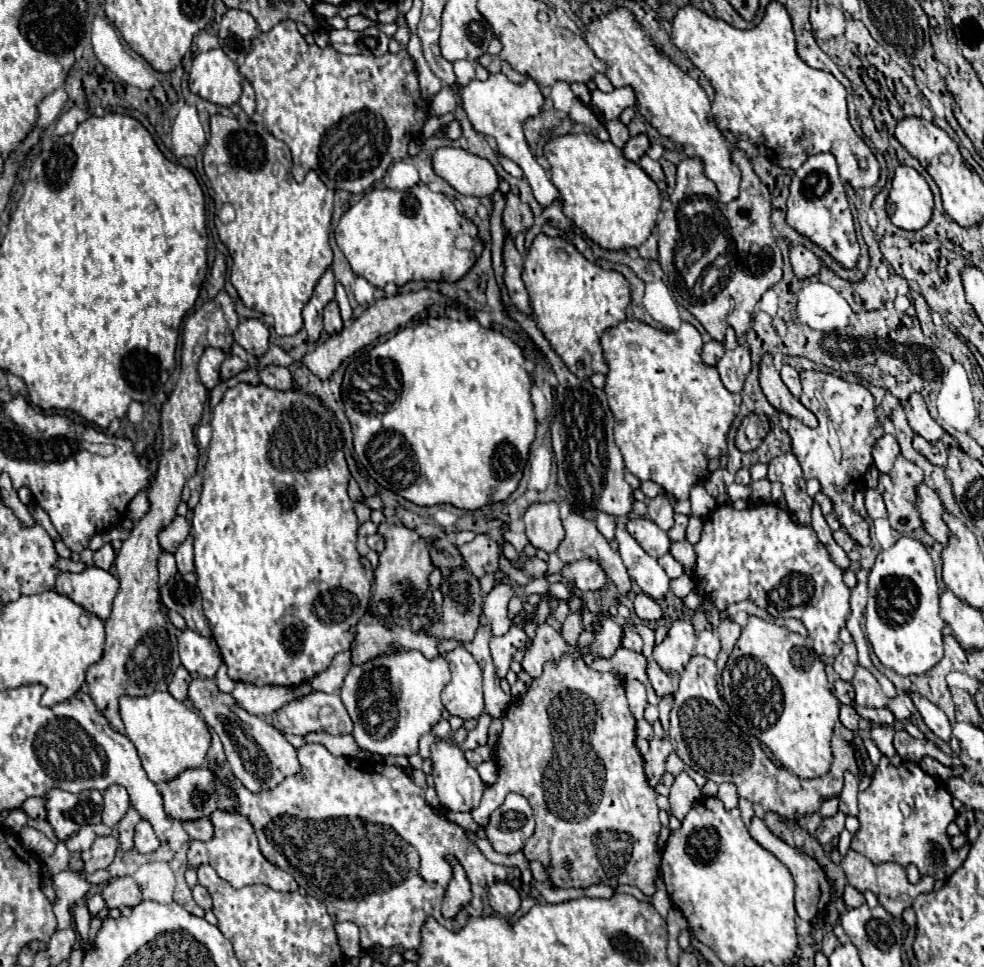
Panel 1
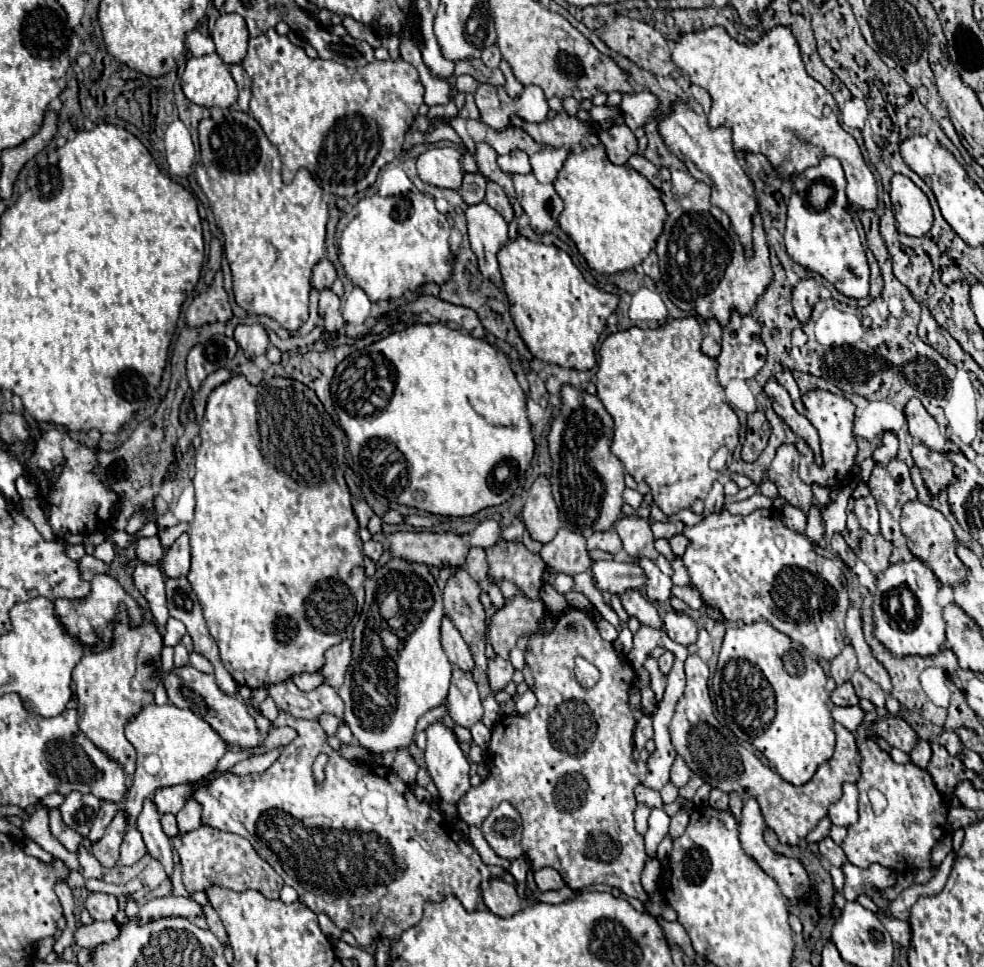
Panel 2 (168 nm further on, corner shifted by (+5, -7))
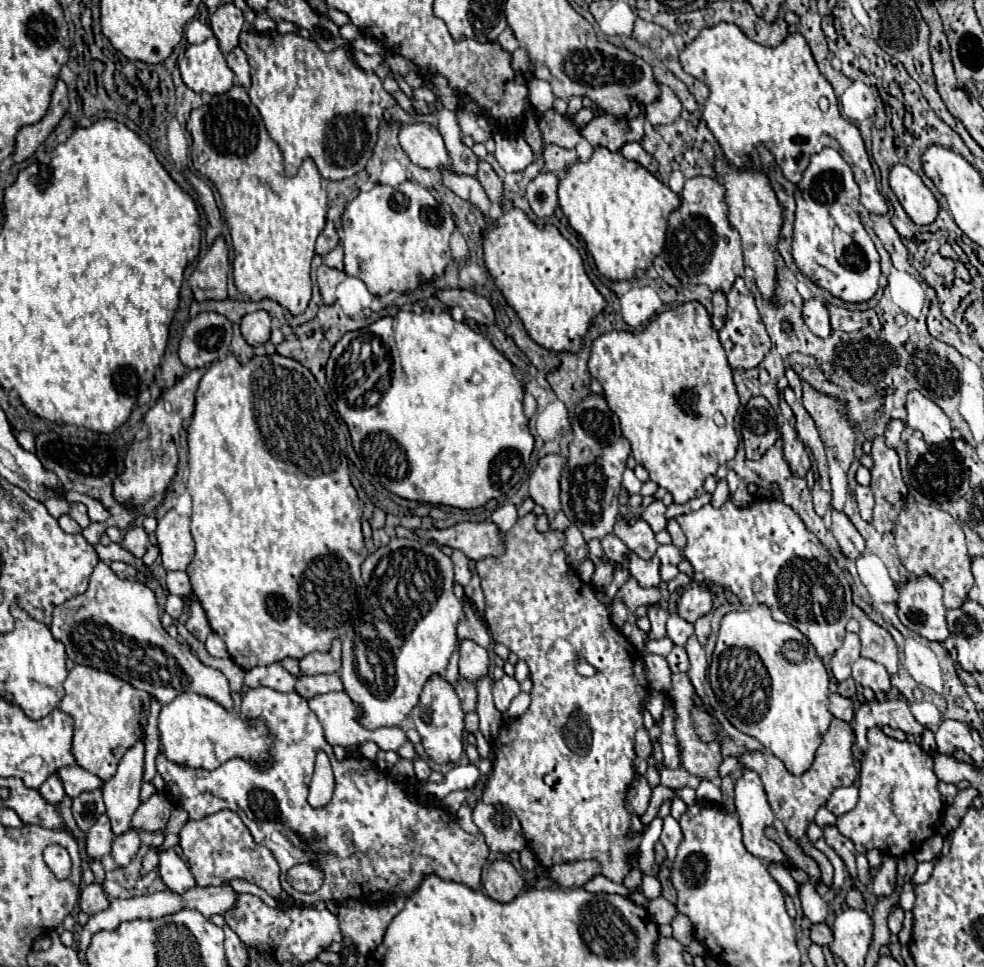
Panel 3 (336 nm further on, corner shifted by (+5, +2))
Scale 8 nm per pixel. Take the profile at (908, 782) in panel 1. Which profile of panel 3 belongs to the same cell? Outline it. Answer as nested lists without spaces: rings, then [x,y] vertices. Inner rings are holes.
[[[869,728],[867,740],[869,752],[859,772],[859,802],[851,812],[839,816],[835,826],[843,836],[853,840],[859,854],[877,848],[887,856],[899,858],[931,838],[933,822],[939,822],[943,802],[937,792],[933,758],[917,744],[885,736],[881,728]]]

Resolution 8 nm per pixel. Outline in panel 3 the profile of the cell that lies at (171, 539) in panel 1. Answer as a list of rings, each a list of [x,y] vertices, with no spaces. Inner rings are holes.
[[[141,526],[129,528],[127,534],[121,540],[121,548],[125,548],[127,552],[131,552],[137,558],[141,558],[145,554],[147,546],[149,546],[149,536],[147,536],[147,532]]]

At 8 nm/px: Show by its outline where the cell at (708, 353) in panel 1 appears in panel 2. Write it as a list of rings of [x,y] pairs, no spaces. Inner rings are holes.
[[[709,319],[709,321],[705,321],[701,351],[707,357],[717,359],[719,357],[719,349],[721,349],[721,327],[719,327],[719,323],[715,319]]]

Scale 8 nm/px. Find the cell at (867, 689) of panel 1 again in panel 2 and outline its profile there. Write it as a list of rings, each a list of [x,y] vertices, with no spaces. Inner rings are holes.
[[[855,671],[853,677],[851,677],[851,683],[853,683],[855,693],[857,693],[859,699],[869,699],[875,707],[885,707],[885,693],[865,673]]]

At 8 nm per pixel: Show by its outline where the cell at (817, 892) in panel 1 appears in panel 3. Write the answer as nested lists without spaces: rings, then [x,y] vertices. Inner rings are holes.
[[[743,770],[735,782],[735,810],[737,810],[737,816],[739,816],[739,822],[741,822],[741,828],[743,828],[743,844],[745,848],[765,860],[765,862],[779,862],[779,864],[787,864],[787,858],[785,854],[781,852],[781,848],[771,842],[767,836],[765,836],[765,828],[773,824],[775,816],[773,816],[773,810],[767,802],[767,796],[765,796],[765,790],[763,790],[763,784],[759,780],[759,776],[753,772],[753,770]]]

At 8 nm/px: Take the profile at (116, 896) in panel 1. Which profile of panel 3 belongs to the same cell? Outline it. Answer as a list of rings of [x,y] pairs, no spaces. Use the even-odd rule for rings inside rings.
[[[89,884],[83,886],[81,896],[79,896],[79,908],[81,912],[93,916],[97,912],[103,912],[109,906],[109,900],[103,894],[103,888],[99,884]]]

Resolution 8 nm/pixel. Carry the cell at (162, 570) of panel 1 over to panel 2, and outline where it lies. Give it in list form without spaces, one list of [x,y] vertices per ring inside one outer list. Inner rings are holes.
[[[137,563],[135,573],[133,573],[137,589],[147,597],[155,623],[165,625],[169,619],[167,613],[167,601],[165,601],[165,575],[157,565],[147,565],[147,563]]]

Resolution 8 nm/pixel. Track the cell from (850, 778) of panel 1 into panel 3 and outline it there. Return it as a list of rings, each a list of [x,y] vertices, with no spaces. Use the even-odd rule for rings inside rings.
[[[847,786],[847,788],[835,788],[835,792],[831,794],[831,798],[827,800],[827,810],[833,812],[835,816],[841,816],[845,812],[849,812],[855,804],[857,804],[859,796],[857,796],[857,788],[855,786]]]

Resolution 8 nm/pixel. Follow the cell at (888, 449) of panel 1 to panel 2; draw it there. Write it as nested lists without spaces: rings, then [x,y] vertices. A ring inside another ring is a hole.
[[[885,433],[881,445],[873,451],[873,461],[877,465],[887,465],[897,455],[897,437],[893,433]]]

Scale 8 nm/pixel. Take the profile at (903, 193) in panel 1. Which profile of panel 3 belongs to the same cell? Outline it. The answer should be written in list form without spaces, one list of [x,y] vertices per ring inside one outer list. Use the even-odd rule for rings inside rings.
[[[895,164],[889,174],[889,186],[915,224],[931,224],[937,218],[939,204],[935,196],[909,166]]]

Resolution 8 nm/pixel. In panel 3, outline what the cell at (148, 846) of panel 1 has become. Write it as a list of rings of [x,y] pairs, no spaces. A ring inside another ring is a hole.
[[[127,830],[121,836],[115,838],[113,842],[113,860],[117,868],[125,868],[139,852],[139,832],[137,830]]]

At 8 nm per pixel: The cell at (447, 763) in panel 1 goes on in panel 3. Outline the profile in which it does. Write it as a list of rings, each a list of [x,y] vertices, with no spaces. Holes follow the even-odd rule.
[[[431,676],[431,680],[427,680],[427,684],[423,686],[419,704],[411,710],[411,720],[417,728],[417,732],[421,734],[421,742],[423,748],[427,750],[429,758],[433,762],[457,762],[461,758],[463,752],[463,744],[461,744],[461,732],[463,732],[463,710],[461,710],[461,702],[457,698],[455,692],[455,684],[449,684],[443,676]]]

